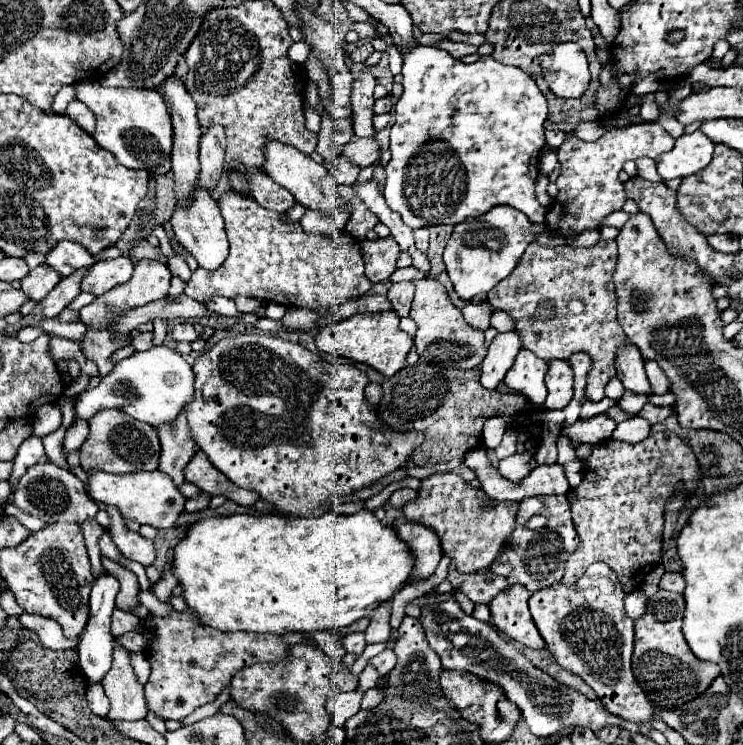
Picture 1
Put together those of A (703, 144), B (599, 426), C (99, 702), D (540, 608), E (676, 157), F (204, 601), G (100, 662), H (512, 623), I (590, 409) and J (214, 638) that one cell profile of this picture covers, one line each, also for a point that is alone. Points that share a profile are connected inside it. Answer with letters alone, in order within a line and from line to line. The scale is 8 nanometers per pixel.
A E
B
C
D
F
G
H
I
J

